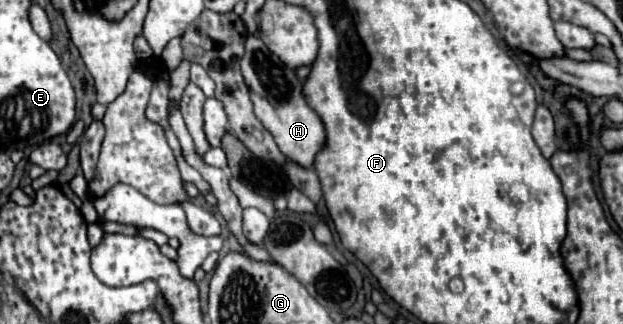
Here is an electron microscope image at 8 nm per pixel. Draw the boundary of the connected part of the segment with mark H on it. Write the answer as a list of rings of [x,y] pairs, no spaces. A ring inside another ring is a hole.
[[[249,34],[245,40],[245,56],[241,60],[241,72],[245,84],[255,100],[255,116],[271,132],[279,150],[295,164],[309,168],[313,166],[315,152],[323,148],[323,122],[317,112],[303,100],[303,82],[297,78],[295,70],[287,68],[259,36]],[[261,96],[261,98],[259,98]]]

